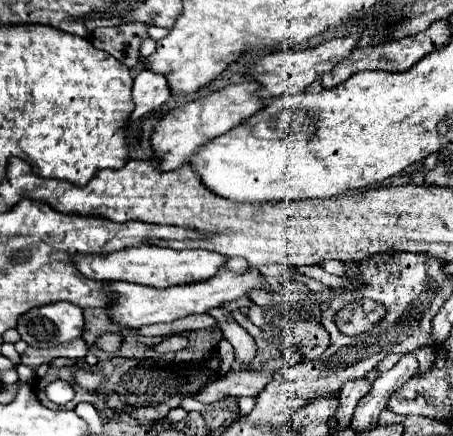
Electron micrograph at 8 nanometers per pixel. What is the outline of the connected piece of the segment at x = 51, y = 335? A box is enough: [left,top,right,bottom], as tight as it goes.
[16,302,84,348]

